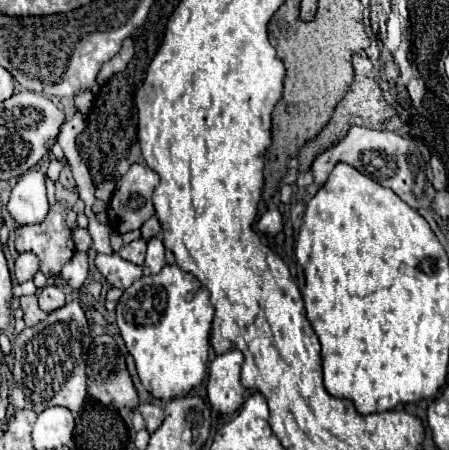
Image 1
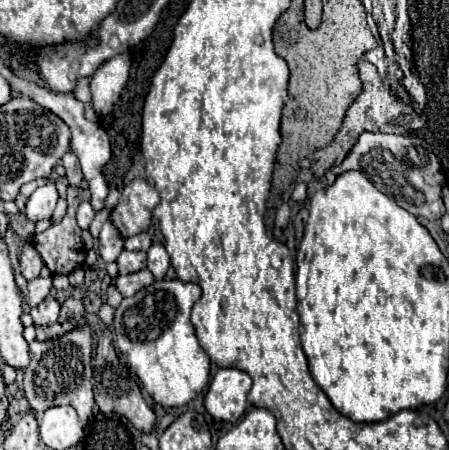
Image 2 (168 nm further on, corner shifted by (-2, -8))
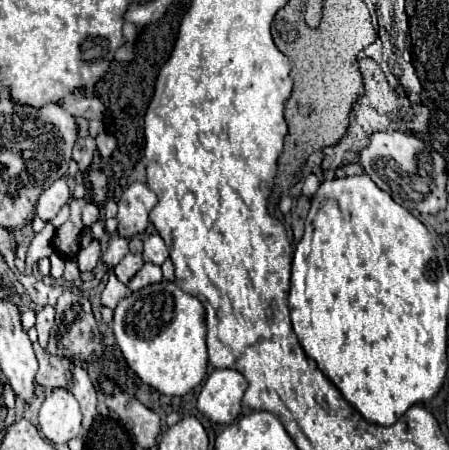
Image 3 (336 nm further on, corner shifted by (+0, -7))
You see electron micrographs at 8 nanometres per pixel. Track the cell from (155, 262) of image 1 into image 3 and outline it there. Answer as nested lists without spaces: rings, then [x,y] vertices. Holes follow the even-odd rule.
[[[154,233],[144,241],[142,255],[144,255],[144,261],[150,261],[154,265],[162,265],[168,259],[168,247],[164,245],[162,237]]]

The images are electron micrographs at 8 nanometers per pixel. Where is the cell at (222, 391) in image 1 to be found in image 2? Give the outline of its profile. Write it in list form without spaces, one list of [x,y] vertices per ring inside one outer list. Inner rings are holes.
[[[220,368],[216,372],[216,376],[212,378],[210,386],[208,386],[208,392],[204,396],[204,406],[208,410],[208,414],[216,420],[222,420],[222,422],[238,422],[242,418],[242,414],[246,412],[246,406],[248,406],[248,392],[252,388],[252,378],[238,370],[238,368]]]

